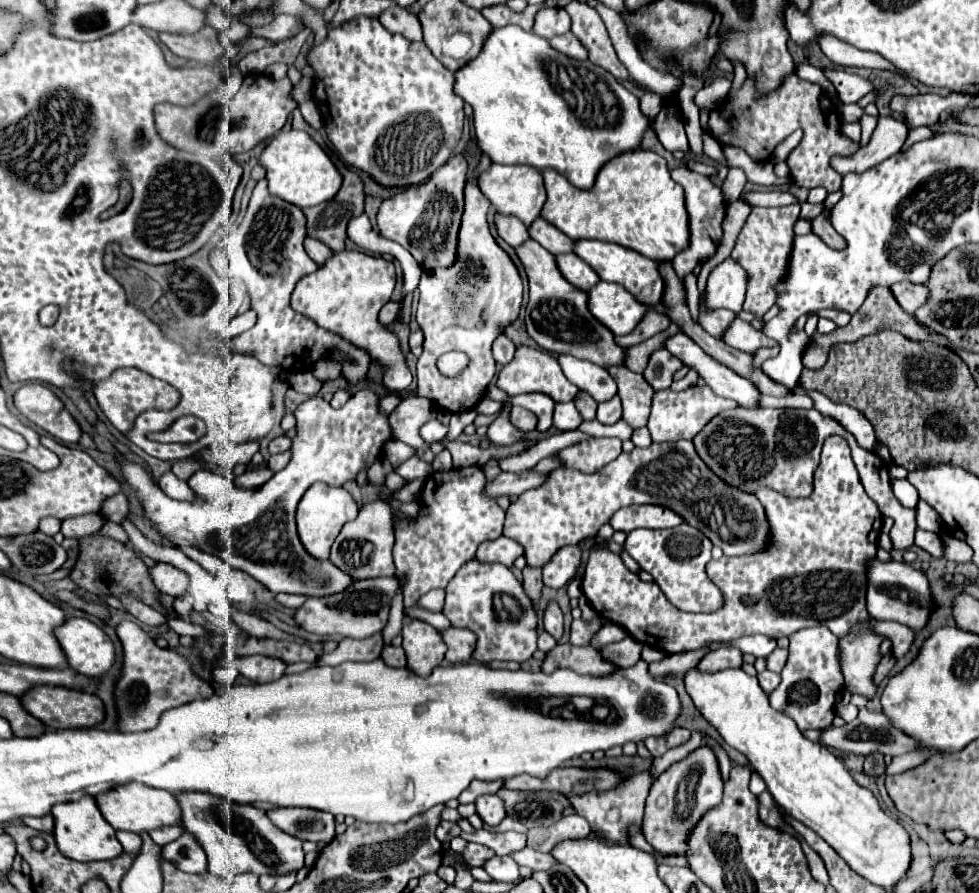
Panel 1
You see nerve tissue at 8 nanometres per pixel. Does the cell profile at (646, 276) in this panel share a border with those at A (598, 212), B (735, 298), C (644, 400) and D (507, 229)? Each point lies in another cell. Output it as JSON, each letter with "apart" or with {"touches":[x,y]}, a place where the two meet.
{"A":{"touches":[620,244]},"B":"apart","C":"apart","D":"apart"}

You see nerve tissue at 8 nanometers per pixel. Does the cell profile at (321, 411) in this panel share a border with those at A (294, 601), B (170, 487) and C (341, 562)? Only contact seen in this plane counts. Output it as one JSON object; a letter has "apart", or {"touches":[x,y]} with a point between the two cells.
{"A":{"touches":[293,593]},"B":{"touches":[177,498]},"C":{"touches":[340,569]}}

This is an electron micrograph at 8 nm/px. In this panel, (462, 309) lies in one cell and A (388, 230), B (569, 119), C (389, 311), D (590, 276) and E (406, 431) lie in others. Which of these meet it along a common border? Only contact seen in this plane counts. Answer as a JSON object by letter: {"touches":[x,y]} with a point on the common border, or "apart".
{"A":{"touches":[458,229]},"B":{"touches":[487,156]},"C":"apart","D":"apart","E":{"touches":[429,401]}}

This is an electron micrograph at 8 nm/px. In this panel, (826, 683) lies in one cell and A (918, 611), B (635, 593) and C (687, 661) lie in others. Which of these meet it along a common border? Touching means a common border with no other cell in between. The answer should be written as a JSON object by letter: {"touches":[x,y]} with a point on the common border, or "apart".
{"A":"apart","B":{"touches":[817,625]},"C":"apart"}

